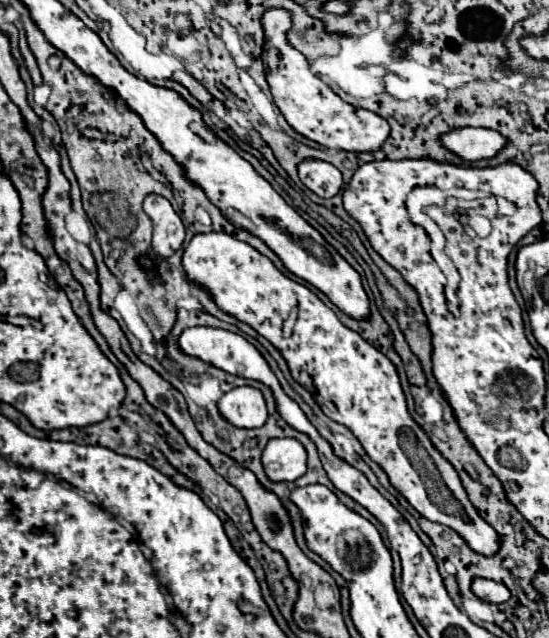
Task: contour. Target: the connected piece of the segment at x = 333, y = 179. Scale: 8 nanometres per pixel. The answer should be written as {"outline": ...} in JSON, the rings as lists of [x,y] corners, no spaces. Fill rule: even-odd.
{"outline":[[[303,160],[299,164],[299,178],[321,198],[333,198],[343,186],[341,172],[333,164],[321,160]]]}

